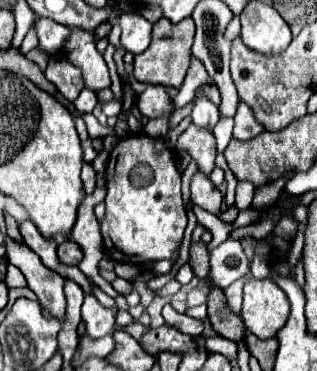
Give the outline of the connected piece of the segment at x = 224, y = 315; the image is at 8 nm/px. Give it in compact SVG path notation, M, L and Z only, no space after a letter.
M214 288L208 296L208 318L214 326L214 330L236 342L236 340L242 340L244 338L244 324L240 322L238 316L234 316L228 308L226 308L226 302L224 302L224 294L220 288Z

